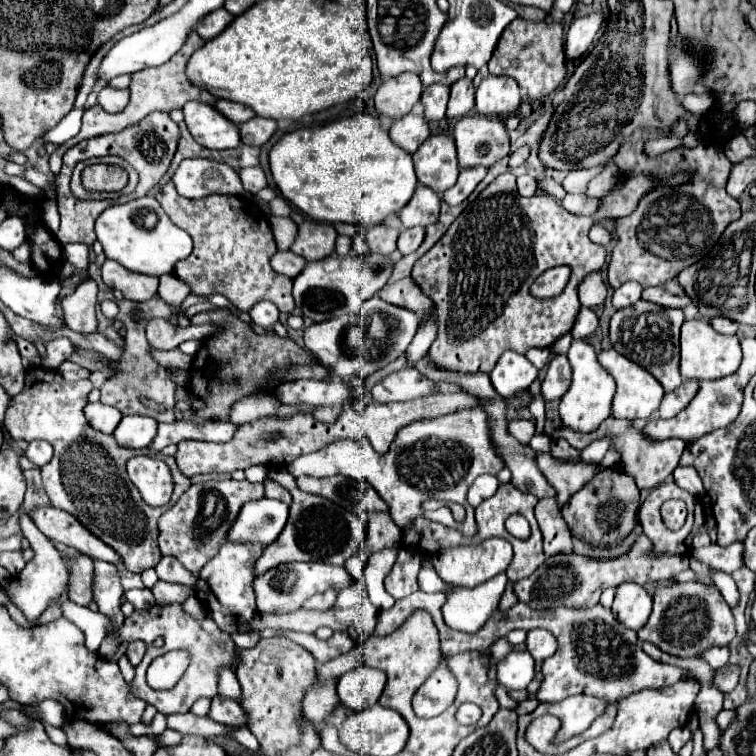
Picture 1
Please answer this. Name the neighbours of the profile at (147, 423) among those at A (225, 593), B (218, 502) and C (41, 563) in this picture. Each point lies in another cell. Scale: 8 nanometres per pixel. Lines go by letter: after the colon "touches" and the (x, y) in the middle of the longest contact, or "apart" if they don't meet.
A: apart
B: apart
C: apart

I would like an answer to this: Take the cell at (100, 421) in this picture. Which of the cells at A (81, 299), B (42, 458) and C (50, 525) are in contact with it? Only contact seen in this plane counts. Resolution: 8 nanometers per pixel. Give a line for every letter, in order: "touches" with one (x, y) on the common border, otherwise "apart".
A: apart
B: apart
C: apart

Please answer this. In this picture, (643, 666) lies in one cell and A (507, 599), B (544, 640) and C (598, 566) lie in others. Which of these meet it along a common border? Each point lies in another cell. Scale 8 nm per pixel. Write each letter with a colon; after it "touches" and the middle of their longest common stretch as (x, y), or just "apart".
A: touches (509, 607)
B: touches (552, 635)
C: touches (556, 607)

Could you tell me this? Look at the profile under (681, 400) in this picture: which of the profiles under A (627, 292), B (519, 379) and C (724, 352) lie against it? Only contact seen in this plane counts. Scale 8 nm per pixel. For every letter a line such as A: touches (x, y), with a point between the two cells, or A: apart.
A: apart
B: apart
C: touches (691, 379)

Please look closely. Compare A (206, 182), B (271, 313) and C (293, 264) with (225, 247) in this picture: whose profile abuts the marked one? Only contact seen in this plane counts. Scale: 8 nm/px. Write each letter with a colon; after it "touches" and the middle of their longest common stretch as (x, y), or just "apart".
A: touches (204, 196)
B: touches (268, 301)
C: touches (276, 271)

